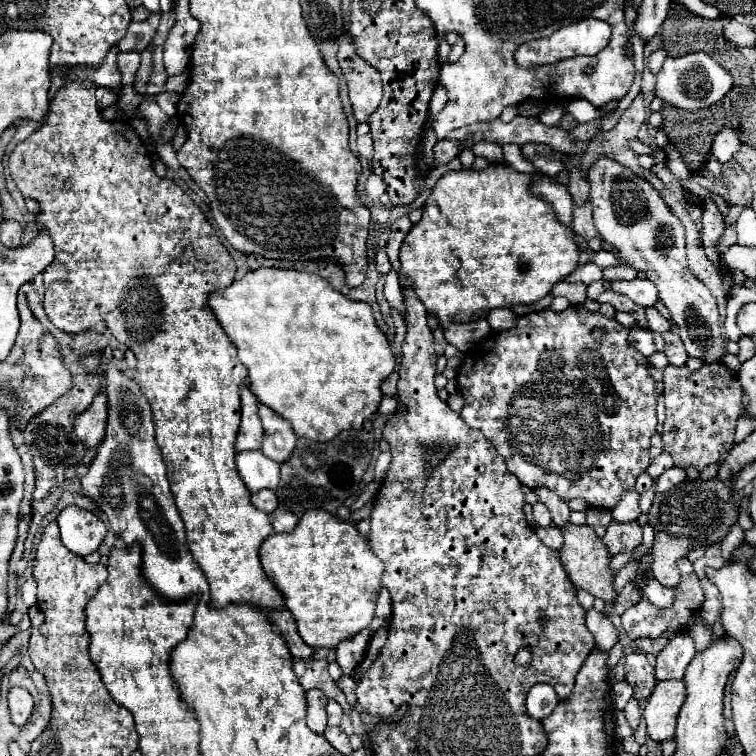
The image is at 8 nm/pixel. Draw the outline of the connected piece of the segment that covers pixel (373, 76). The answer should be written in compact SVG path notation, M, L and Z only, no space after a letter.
M350 41L340 43L338 63L344 77L348 79L354 117L358 121L368 121L370 113L382 101L382 83L378 71L354 51L354 45Z

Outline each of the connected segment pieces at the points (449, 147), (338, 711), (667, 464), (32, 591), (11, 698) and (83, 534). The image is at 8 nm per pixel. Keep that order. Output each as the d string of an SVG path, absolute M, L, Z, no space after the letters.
M442 139L434 145L434 167L442 167L452 161L460 153L460 145L456 141Z
M330 699L328 701L328 707L326 707L326 711L328 711L328 725L340 725L340 721L342 721L342 707L334 701L334 699Z
M660 453L656 459L652 459L652 463L650 463L650 467L646 469L646 473L650 475L650 477L660 477L666 469L670 469L674 465L674 461L672 461L672 457L670 455L666 455L666 453Z
M30 577L24 585L22 585L22 599L28 607L36 605L36 579Z
M14 687L8 693L8 707L10 707L10 719L12 719L12 723L22 727L22 725L28 723L28 719L32 715L34 701L32 701L32 697L30 697L30 693L26 689Z
M66 507L58 517L62 543L76 555L88 555L100 547L106 537L106 525L90 511L80 507Z

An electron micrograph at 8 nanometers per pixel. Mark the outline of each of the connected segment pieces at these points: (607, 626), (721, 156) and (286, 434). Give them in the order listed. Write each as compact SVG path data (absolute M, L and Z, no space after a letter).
M596 609L586 611L586 627L594 635L598 649L608 651L618 641L618 633L616 633L612 621L604 613L600 613Z
M724 127L714 137L714 157L720 163L726 163L726 161L730 161L734 157L734 153L738 151L740 145L742 145L742 141L740 141L738 129L736 127Z
M260 405L260 419L264 425L264 443L262 453L276 463L286 461L292 455L292 449L296 445L296 435L290 429L290 425L278 417L270 407Z

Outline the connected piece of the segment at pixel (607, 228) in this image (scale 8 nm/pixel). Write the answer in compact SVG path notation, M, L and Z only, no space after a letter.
M602 155L592 163L588 169L588 183L588 203L592 205L592 217L598 233L606 243L618 249L616 257L620 263L634 267L636 271L644 271L658 287L658 297L680 327L678 335L684 341L688 357L698 357L706 363L722 361L726 355L722 321L714 297L688 269L682 221L676 219L670 207L666 207L662 195L646 179L608 155Z

